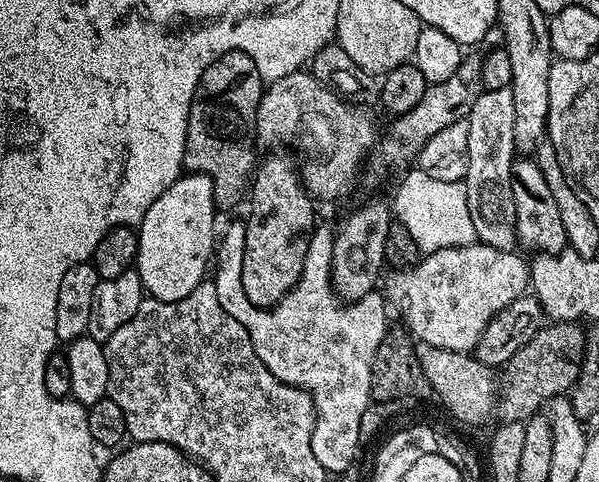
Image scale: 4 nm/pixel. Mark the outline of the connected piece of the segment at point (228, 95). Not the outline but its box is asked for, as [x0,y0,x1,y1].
[184,52,265,209]

